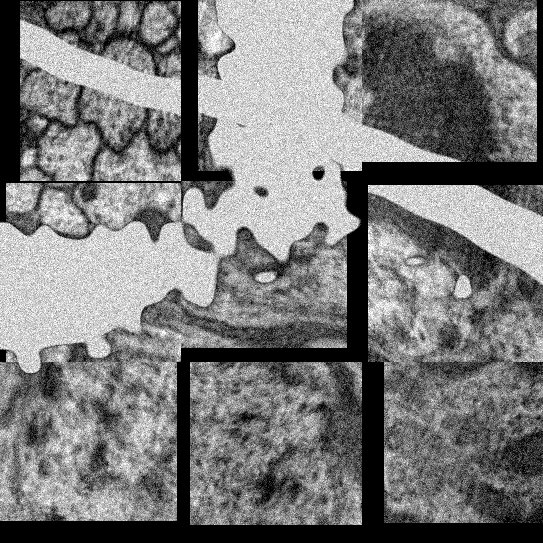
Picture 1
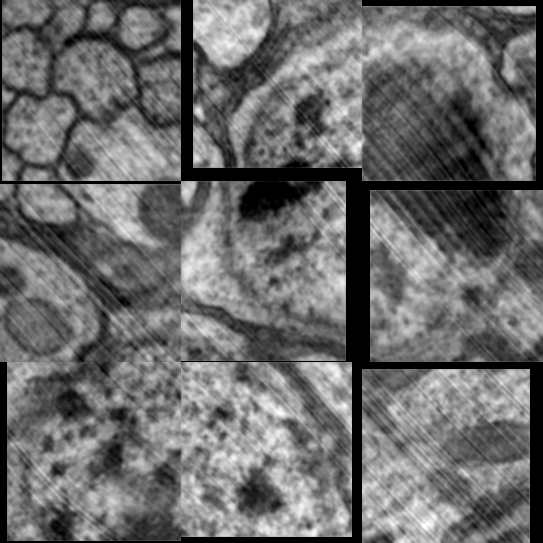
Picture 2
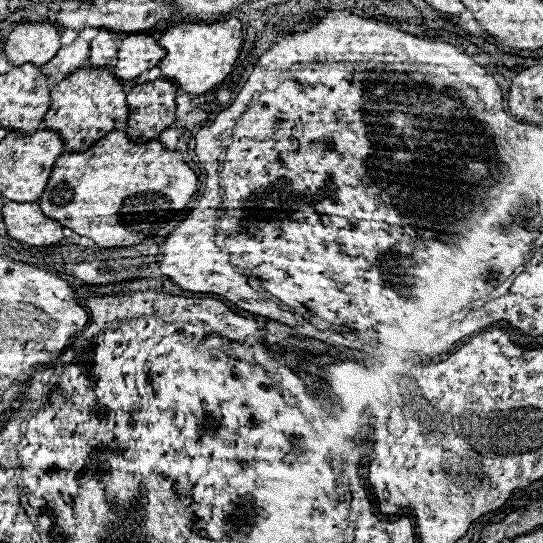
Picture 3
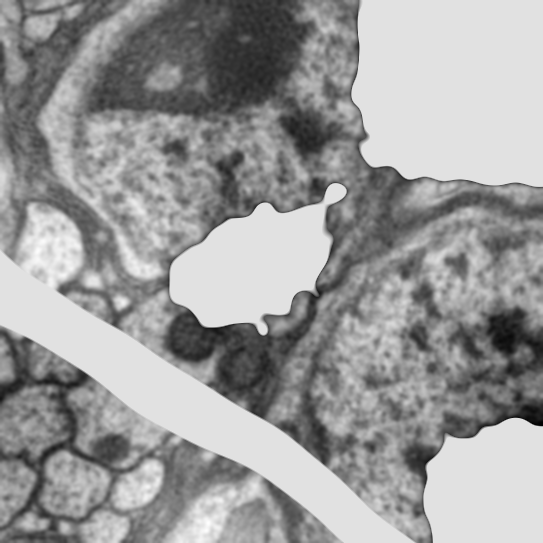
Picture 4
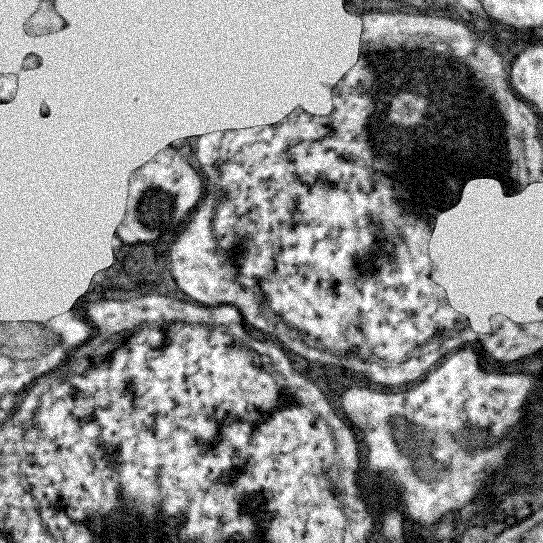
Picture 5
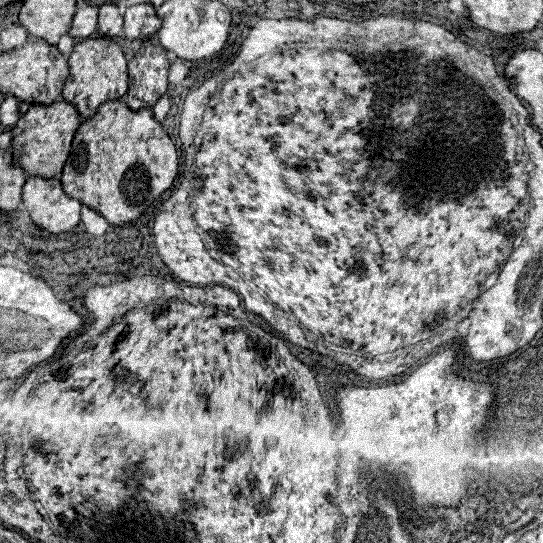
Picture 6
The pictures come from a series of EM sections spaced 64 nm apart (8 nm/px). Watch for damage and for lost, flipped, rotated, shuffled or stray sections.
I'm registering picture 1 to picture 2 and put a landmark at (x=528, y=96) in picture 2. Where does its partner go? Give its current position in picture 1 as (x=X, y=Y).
(x=532, y=62)

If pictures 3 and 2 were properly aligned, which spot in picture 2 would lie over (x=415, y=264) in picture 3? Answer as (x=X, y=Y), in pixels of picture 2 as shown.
(x=405, y=263)

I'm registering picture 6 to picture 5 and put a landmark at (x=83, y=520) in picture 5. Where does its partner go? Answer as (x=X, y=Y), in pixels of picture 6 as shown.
(x=86, y=509)

